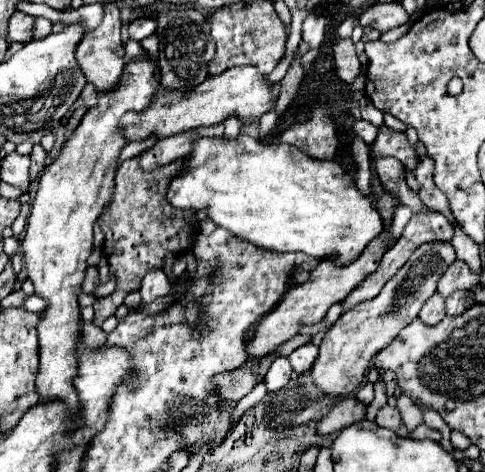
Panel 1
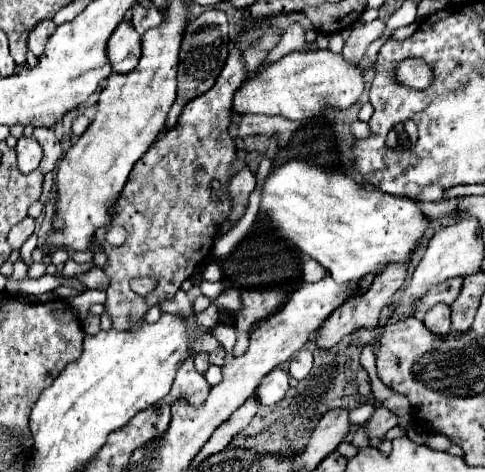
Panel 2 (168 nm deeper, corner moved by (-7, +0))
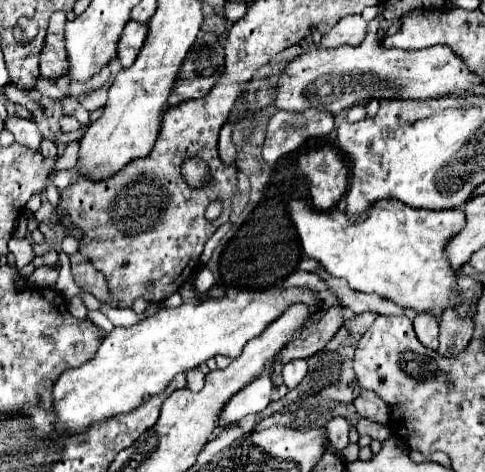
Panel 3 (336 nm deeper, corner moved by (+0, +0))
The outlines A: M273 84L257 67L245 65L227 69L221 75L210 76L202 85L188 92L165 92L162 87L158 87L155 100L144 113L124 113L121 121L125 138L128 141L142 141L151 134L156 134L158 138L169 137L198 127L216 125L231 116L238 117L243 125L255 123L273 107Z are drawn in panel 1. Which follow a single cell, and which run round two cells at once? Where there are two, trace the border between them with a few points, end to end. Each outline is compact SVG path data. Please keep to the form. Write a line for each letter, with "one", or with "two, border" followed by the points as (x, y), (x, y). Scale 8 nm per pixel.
A: one

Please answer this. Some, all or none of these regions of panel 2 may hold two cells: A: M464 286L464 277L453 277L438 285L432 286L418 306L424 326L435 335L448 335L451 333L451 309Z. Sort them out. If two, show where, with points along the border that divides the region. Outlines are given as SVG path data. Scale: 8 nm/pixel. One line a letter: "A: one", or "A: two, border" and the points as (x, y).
A: two, border (448, 306), (444, 303), (437, 303), (420, 315)

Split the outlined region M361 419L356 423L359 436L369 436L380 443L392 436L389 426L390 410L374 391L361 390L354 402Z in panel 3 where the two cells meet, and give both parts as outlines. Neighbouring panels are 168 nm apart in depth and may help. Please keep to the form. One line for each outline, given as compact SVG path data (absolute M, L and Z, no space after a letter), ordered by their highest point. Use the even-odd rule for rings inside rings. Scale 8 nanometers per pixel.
M361 390L354 402L359 416L389 426L390 410L374 391Z
M359 419L356 423L356 428L359 436L369 436L371 437L370 440L376 439L380 443L387 441L387 439L392 436L390 426L383 425L375 421L370 421L369 419Z

